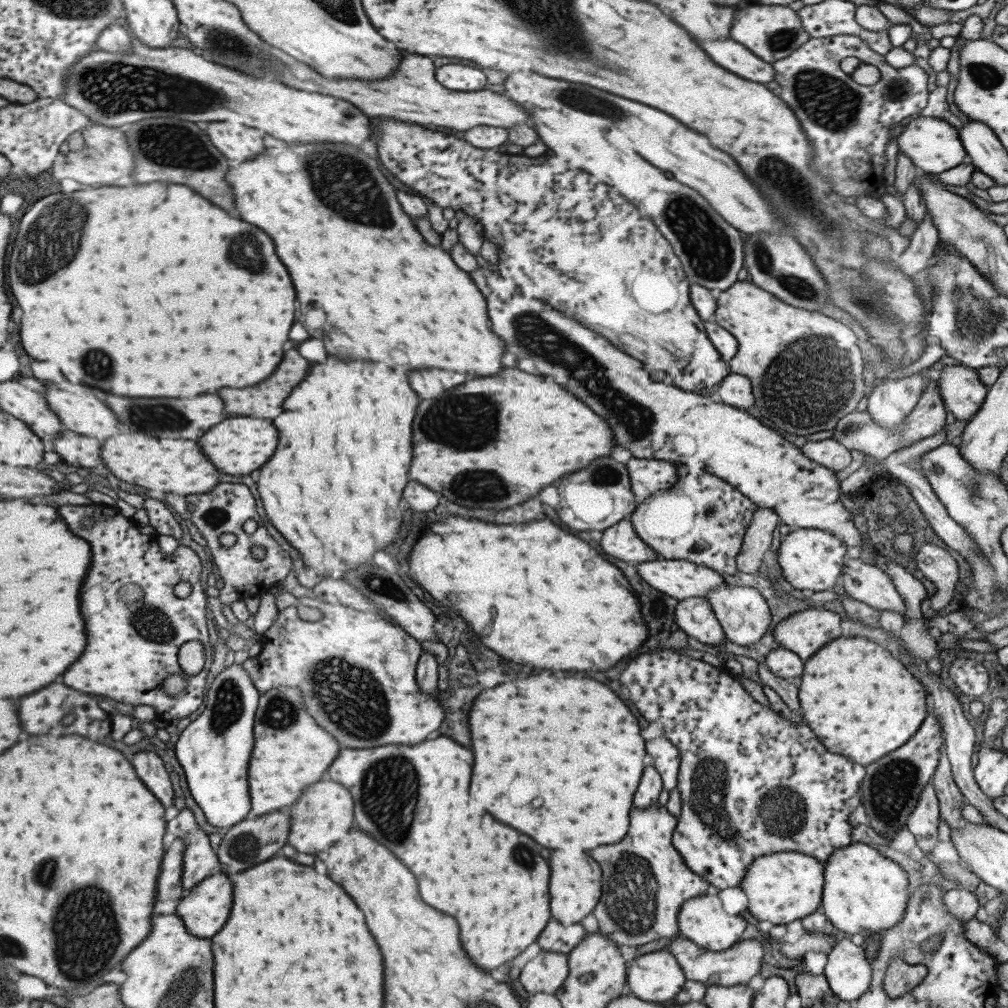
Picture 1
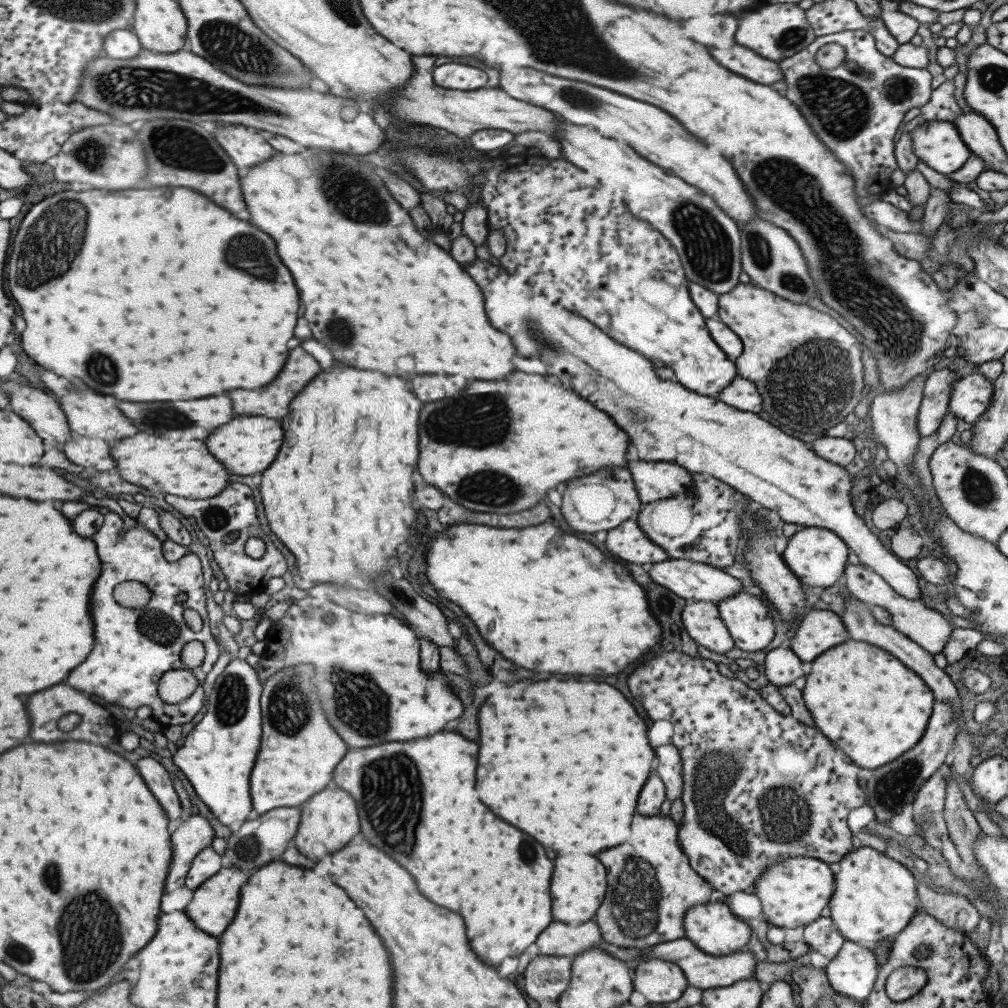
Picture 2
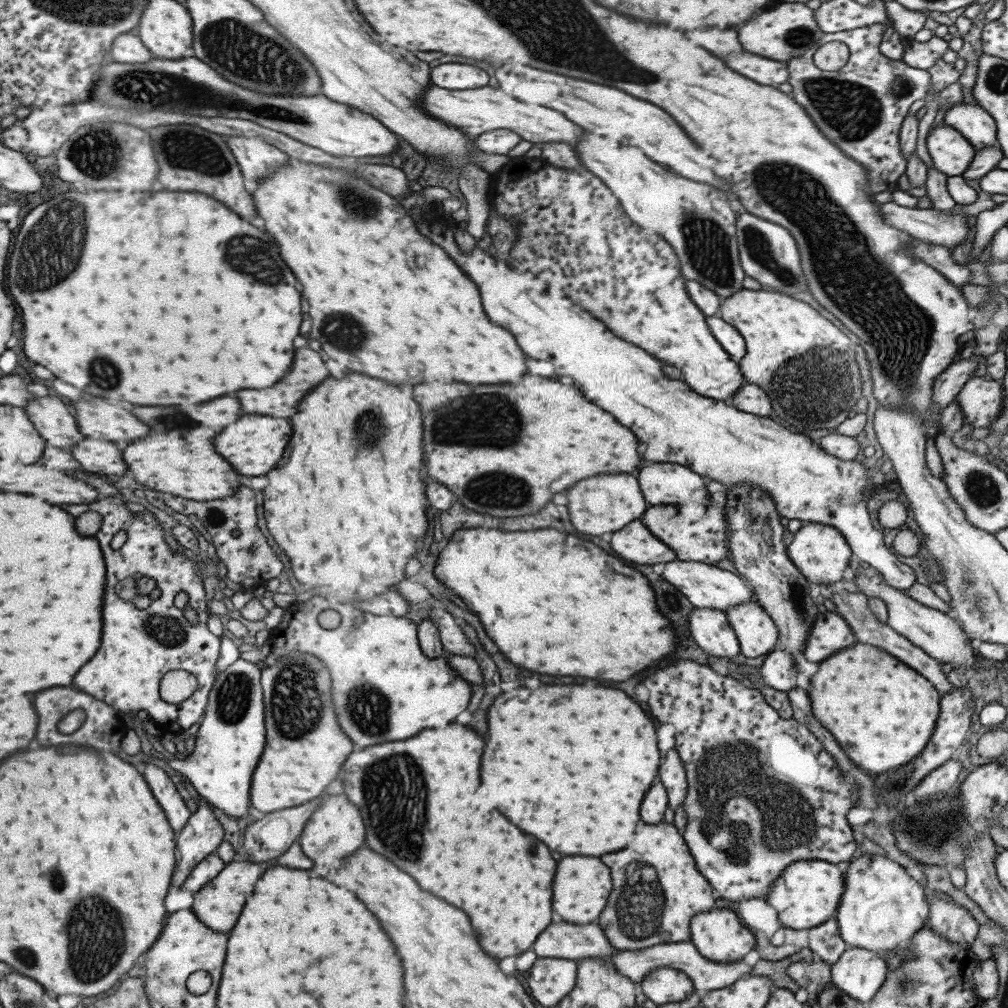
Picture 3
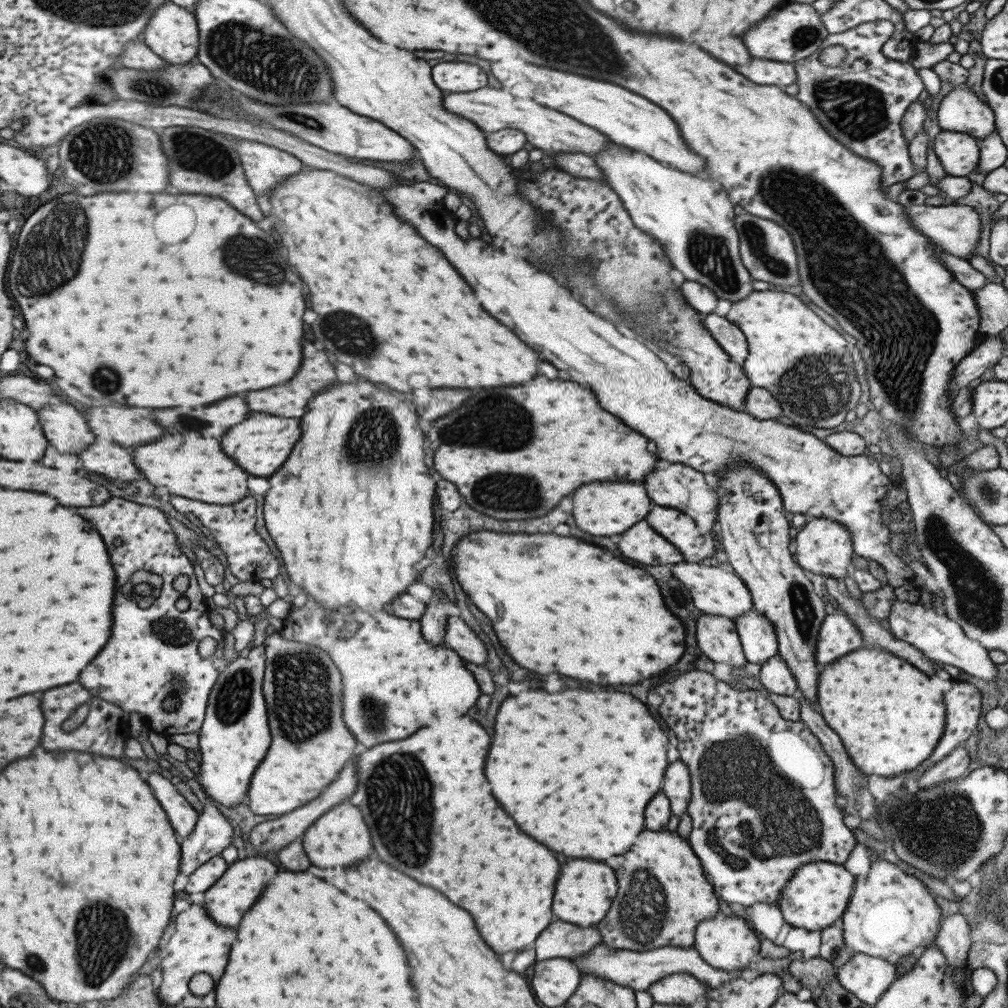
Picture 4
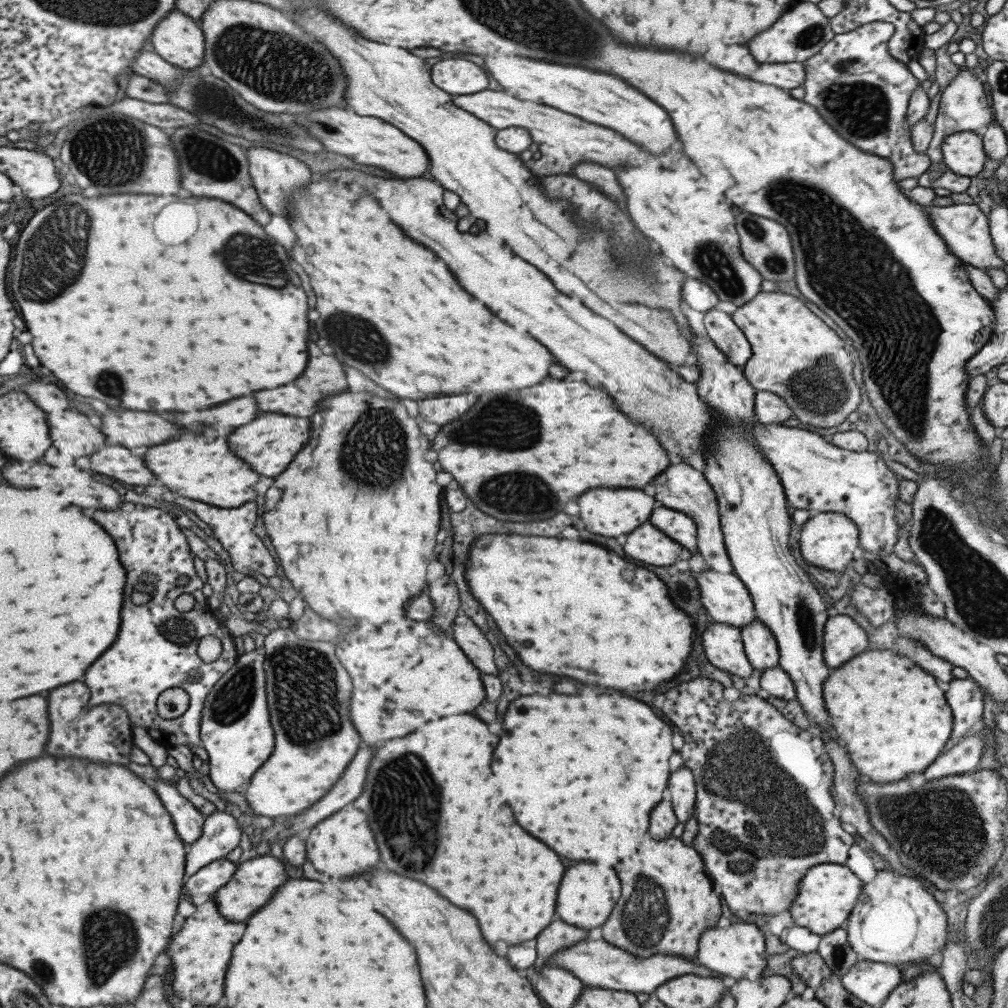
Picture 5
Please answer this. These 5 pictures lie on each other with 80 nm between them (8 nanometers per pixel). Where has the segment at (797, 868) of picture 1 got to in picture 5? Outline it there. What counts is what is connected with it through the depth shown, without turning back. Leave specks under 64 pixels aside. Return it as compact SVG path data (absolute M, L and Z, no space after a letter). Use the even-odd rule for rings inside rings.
M819 864L809 867L796 888L788 913L797 926L809 929L816 935L824 935L845 924L863 882L841 864Z

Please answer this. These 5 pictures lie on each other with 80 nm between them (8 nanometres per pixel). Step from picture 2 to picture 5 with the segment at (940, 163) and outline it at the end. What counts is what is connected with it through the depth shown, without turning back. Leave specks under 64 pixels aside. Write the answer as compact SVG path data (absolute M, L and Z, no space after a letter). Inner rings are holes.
M969 131L954 132L946 136L940 149L945 166L959 176L975 176L986 157L981 137Z

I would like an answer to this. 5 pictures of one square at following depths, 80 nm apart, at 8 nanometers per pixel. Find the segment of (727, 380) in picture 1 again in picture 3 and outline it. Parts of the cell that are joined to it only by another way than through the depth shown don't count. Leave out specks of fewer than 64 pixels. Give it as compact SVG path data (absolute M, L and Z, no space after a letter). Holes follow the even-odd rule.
M747 382L741 384L735 394L732 394L725 402L741 412L748 412L758 417L767 417L771 412L766 392L763 392L763 389L756 384Z

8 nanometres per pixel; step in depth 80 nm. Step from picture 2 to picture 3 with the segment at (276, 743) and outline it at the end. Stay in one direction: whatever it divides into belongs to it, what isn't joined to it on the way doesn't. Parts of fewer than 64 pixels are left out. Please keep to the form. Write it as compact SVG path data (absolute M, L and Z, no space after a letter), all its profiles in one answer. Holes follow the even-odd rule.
M292 652L287 656L278 656L273 664L265 666L260 672L260 687L265 716L265 748L253 769L248 797L249 806L267 814L298 807L323 794L323 788L339 774L353 744L335 722L329 698L329 674L325 666L311 654L307 656L300 652Z

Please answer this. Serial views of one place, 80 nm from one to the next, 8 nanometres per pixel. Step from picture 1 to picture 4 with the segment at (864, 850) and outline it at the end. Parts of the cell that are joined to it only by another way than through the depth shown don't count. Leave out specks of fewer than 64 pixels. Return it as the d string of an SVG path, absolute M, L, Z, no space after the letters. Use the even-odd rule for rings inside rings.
M885 860L871 861L865 876L855 875L849 902L840 916L844 945L852 952L885 959L892 964L915 948L934 942L940 907L917 878Z

